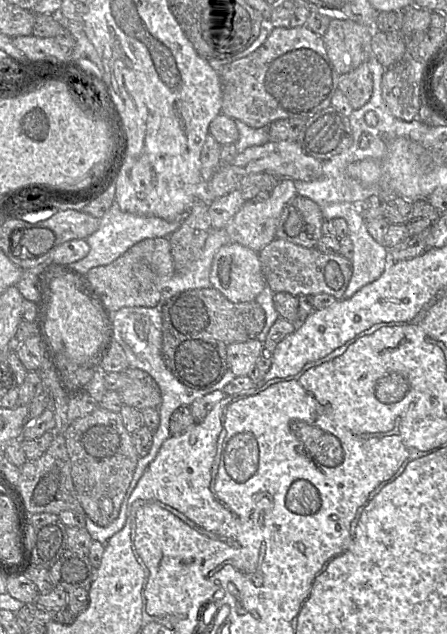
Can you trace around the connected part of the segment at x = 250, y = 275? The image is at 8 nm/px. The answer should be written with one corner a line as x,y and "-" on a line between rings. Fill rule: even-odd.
228,242
218,250
210,281
233,303
253,301
267,286
259,253
236,242

